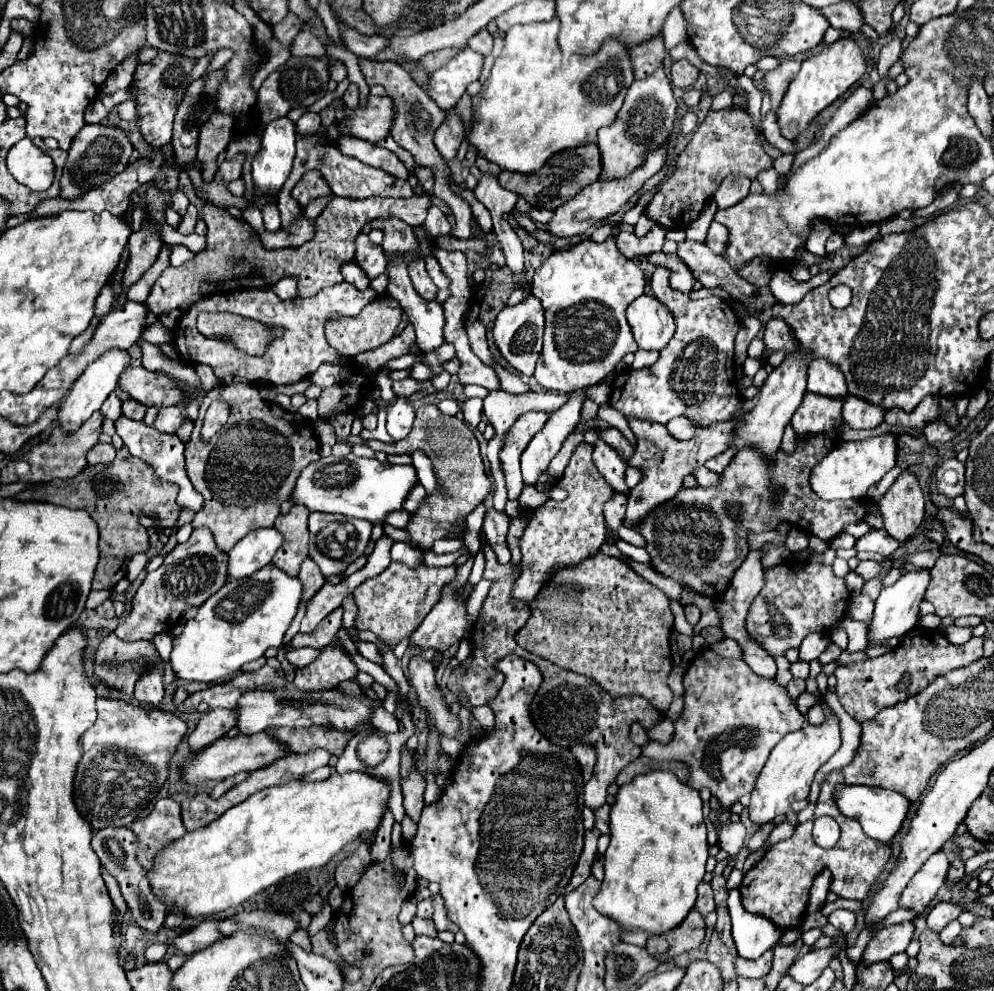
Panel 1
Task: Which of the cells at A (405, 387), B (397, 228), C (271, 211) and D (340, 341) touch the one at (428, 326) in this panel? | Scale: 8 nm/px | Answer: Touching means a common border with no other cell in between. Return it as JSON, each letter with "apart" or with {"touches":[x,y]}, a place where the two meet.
{"A":"apart","B":{"touches":[394,253]},"C":"apart","D":{"touches":[395,300]}}

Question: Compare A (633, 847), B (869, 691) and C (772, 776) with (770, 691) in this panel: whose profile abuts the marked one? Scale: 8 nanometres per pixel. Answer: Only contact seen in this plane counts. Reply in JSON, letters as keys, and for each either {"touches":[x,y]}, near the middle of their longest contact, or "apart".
{"A":{"touches":[692,786]},"B":"apart","C":{"touches":[769,755]}}

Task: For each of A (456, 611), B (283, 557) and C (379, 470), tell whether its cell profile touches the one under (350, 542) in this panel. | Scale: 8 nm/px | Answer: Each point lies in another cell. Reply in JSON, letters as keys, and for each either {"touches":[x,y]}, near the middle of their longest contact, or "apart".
{"A":"apart","B":{"touches":[309,533]},"C":{"touches":[344,515]}}

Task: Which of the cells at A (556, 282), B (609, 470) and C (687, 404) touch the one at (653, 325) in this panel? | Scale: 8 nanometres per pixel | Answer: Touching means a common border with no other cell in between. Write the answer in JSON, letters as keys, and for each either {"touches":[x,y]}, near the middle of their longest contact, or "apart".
{"A":{"touches":[627,319]},"B":"apart","C":{"touches":[673,320]}}

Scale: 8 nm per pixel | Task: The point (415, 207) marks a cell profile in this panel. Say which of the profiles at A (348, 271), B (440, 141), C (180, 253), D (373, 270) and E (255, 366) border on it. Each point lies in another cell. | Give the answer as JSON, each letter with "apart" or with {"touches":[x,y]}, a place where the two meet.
{"A":{"touches":[341,266]},"B":"apart","C":{"touches":[183,264]},"D":{"touches":[355,245]},"E":{"touches":[231,291]}}

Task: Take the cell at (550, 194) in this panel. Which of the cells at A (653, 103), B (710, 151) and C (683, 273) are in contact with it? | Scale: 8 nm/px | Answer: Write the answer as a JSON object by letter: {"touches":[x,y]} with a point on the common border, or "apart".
{"A":{"touches":[602,159]},"B":"apart","C":"apart"}

